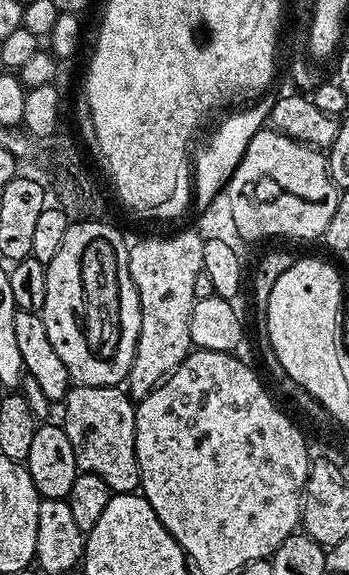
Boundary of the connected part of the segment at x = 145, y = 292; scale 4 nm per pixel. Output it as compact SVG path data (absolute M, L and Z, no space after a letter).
M180 230L165 238L144 238L128 247L128 267L136 285L142 328L138 332L138 344L134 364L126 379L126 389L133 399L147 396L168 375L173 374L193 349L190 336L190 312L197 298L194 296L194 279L204 268L202 248L205 239L192 230Z

